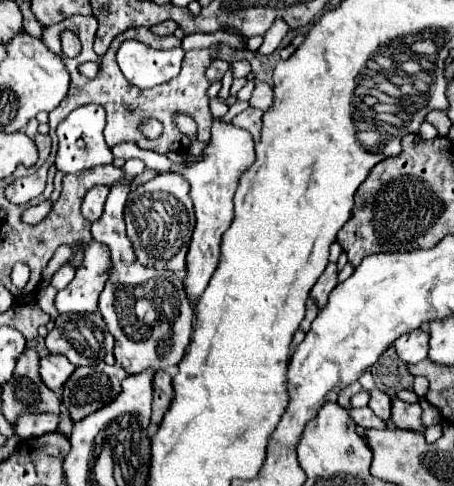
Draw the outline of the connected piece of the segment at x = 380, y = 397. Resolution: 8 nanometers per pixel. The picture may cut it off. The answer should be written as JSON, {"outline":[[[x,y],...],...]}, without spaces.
{"outline":[[[370,390],[370,404],[368,404],[376,416],[382,420],[390,420],[390,396],[386,396],[380,390]]]}

